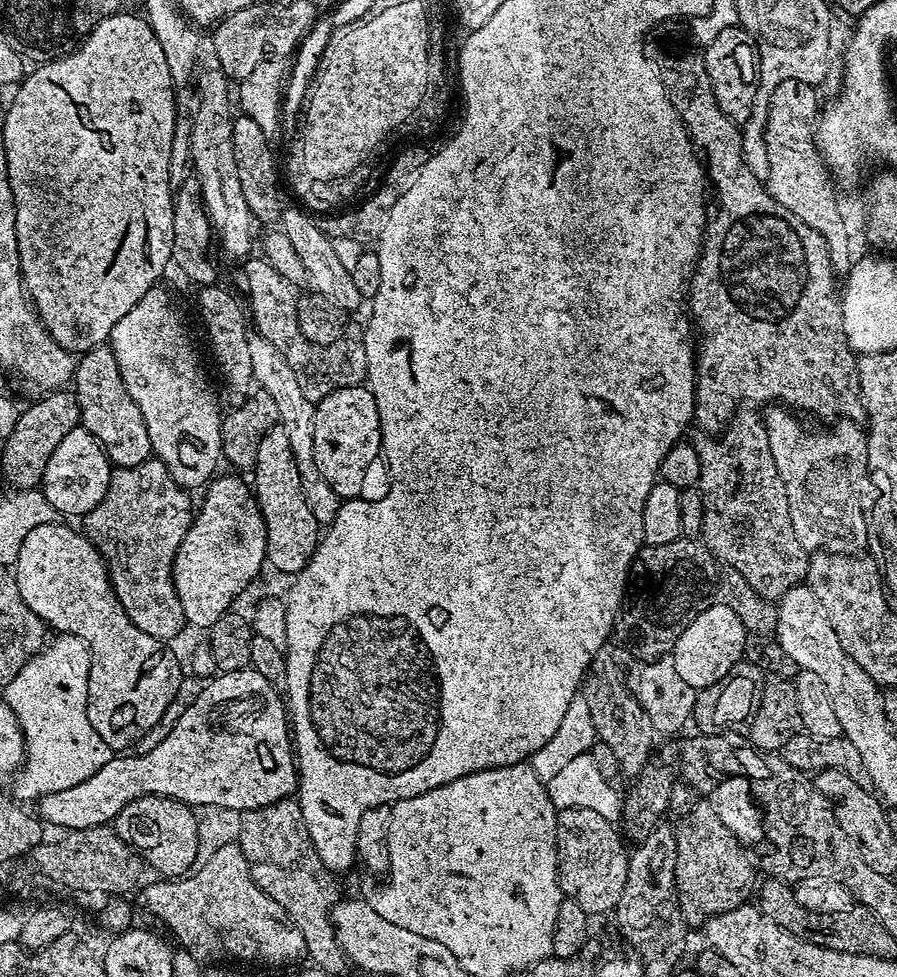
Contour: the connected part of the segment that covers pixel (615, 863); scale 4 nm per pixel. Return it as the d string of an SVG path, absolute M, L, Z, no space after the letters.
M559 809L556 814L556 874L560 878L561 893L578 902L584 912L611 913L622 894L622 886L626 886L630 852L627 847L624 849L623 843L617 825L596 810Z

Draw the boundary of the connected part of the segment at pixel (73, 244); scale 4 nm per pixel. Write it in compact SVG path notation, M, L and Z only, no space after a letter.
M121 10L113 16L107 16L88 36L85 36L82 43L73 52L66 56L57 56L49 59L41 68L36 68L27 73L15 89L16 97L8 104L8 113L4 116L4 136L2 143L6 146L6 162L8 163L8 177L10 178L10 190L14 190L14 206L16 207L16 233L18 234L18 254L20 255L20 269L24 275L24 287L27 288L29 296L32 298L32 305L36 308L36 313L40 315L40 320L46 326L46 330L66 351L73 354L83 354L91 348L99 348L111 337L114 326L118 323L118 318L122 314L130 311L149 290L157 287L160 275L167 268L170 268L172 258L172 247L174 246L174 188L172 192L172 155L174 155L174 130L178 113L176 113L176 92L177 89L172 83L170 66L166 64L166 53L162 50L162 42L154 34L154 30L148 25L147 19L143 15L135 16L129 10Z

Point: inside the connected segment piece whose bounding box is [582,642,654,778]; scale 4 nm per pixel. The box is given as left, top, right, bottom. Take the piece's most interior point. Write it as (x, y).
(620, 721)

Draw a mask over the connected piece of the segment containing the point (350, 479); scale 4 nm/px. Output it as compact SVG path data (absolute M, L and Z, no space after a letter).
M350 386L334 390L334 394L326 394L326 398L315 401L314 414L314 459L319 473L333 487L334 494L341 498L356 498L361 495L364 483L368 480L368 471L372 468L376 456L381 455L380 419L378 406L374 402L374 394L366 386Z

